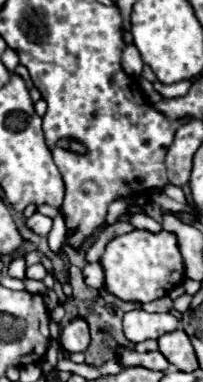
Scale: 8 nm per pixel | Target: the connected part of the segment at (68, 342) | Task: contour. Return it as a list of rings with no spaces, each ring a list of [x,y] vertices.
[[[74,319],[72,323],[68,323],[62,329],[60,343],[62,343],[64,351],[68,351],[68,353],[86,351],[86,347],[90,345],[90,333],[88,333],[86,321],[84,319]]]

